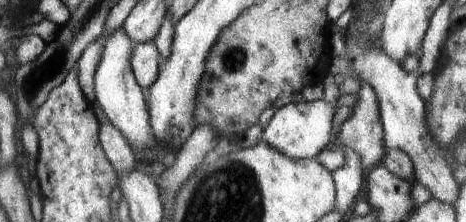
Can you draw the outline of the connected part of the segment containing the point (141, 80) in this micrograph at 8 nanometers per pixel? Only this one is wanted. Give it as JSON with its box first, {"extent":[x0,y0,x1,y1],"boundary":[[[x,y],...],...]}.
{"extent":[130,42,161,89],"boundary":[[[155,42],[133,45],[130,55],[133,75],[141,89],[150,87],[157,79],[159,64],[161,63],[160,53]]]}

